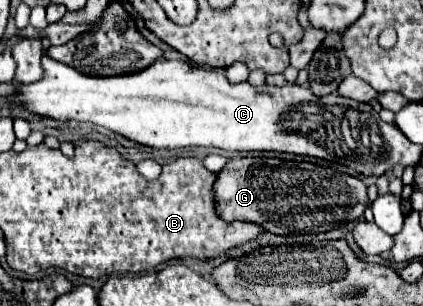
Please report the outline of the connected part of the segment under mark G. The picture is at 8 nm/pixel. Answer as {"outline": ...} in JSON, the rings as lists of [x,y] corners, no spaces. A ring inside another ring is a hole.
{"outline":[[[278,157],[230,159],[214,183],[216,213],[226,221],[244,219],[276,235],[326,233],[356,221],[370,207],[368,187],[354,175],[330,173],[312,161],[286,161]]]}

